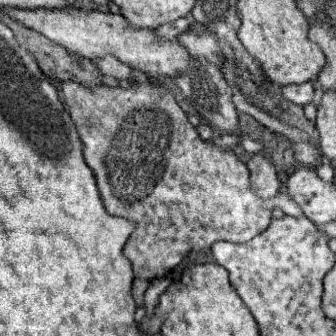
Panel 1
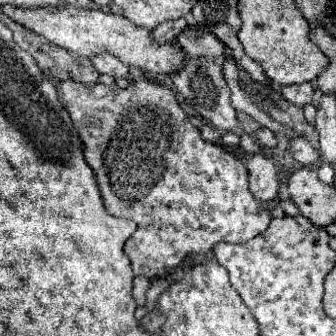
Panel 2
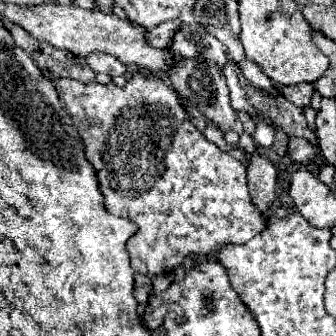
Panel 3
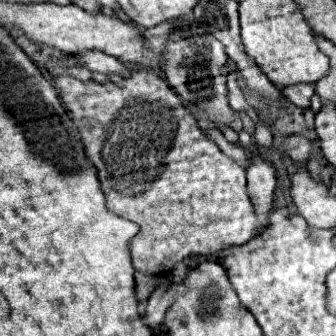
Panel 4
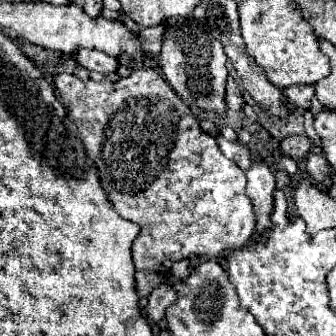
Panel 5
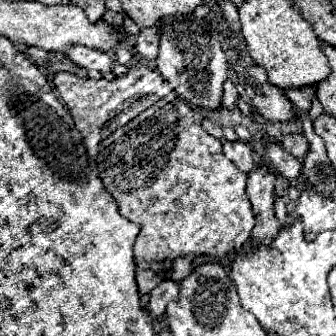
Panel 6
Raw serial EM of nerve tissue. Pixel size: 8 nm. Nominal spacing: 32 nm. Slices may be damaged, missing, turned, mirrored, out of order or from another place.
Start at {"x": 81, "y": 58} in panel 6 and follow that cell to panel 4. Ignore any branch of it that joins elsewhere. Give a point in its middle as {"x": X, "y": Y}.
{"x": 97, "y": 62}

